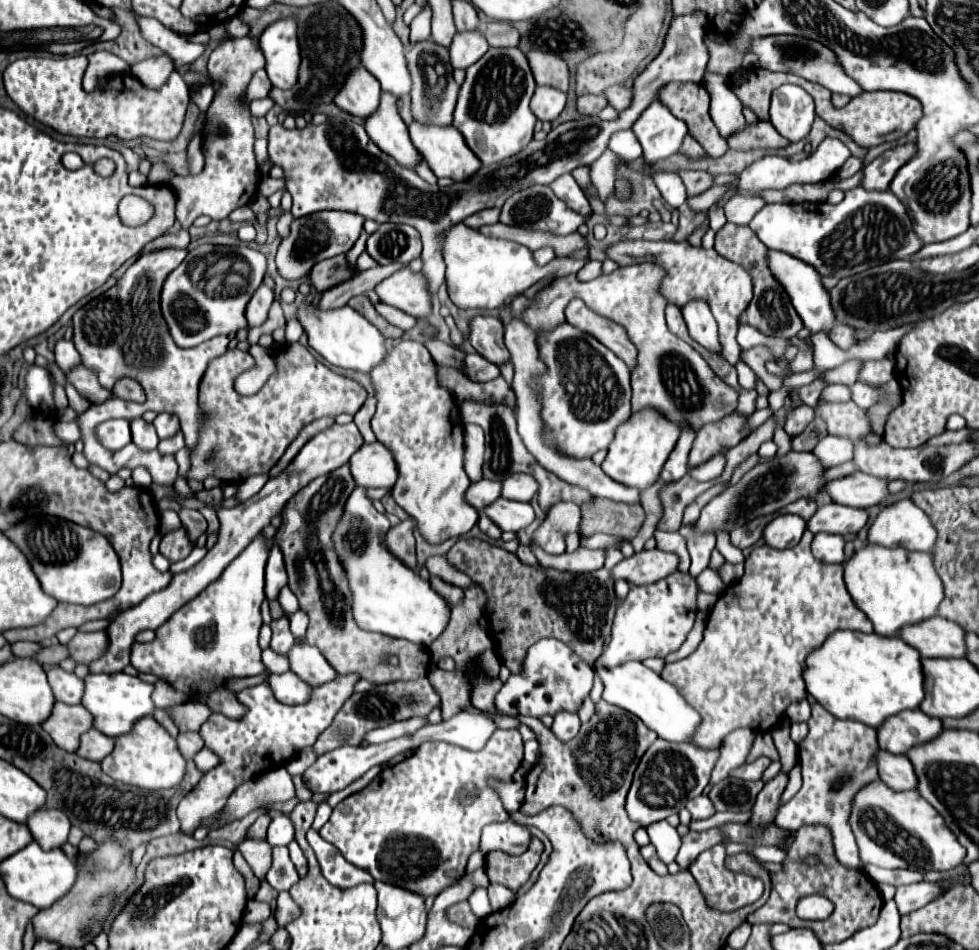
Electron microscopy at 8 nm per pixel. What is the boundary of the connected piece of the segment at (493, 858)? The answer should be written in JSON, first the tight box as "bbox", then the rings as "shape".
{"bbox":[485,837,543,891],"shape":[[[533,837],[531,847],[523,855],[507,855],[503,851],[491,851],[485,855],[485,871],[491,883],[499,883],[517,891],[533,873],[543,853],[543,843]]]}

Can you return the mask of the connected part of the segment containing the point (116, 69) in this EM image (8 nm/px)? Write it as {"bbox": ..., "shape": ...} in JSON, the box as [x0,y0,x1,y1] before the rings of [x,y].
{"bbox":[82,51,130,93],"shape":[[[97,51],[88,55],[87,58],[87,71],[85,71],[82,80],[82,87],[87,93],[93,91],[93,87],[98,85],[99,78],[128,73],[130,70],[124,61],[107,51]]]}

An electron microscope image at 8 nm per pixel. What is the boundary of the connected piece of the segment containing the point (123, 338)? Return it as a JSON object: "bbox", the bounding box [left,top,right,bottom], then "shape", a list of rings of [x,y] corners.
{"bbox":[73,249,229,451],"shape":[[[163,249],[147,253],[137,259],[125,275],[101,297],[89,301],[73,315],[73,343],[81,353],[81,361],[87,369],[97,373],[105,389],[123,379],[135,379],[147,395],[143,403],[145,411],[171,411],[179,415],[185,447],[191,451],[199,441],[199,429],[203,423],[199,407],[199,381],[207,371],[207,365],[227,351],[229,339],[219,335],[191,349],[179,349],[169,335],[169,327],[161,315],[159,297],[167,275],[181,265],[187,251]]]}

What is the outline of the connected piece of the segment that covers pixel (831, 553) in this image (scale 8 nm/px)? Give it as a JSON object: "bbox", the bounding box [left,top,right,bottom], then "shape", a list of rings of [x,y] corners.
{"bbox":[811,533,845,563],"shape":[[[817,533],[811,543],[811,553],[815,559],[823,563],[843,563],[845,561],[843,547],[845,547],[845,541],[841,535]]]}

